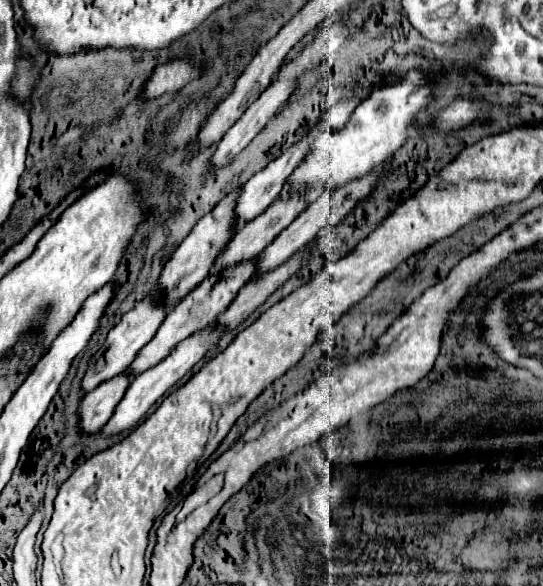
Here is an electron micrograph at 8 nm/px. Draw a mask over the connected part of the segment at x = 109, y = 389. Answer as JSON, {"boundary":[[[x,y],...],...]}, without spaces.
{"boundary":[[[124,371],[104,383],[100,383],[96,389],[92,389],[80,407],[80,429],[84,433],[94,433],[100,431],[108,419],[112,417],[116,405],[124,397],[128,385],[130,385],[130,375]]]}

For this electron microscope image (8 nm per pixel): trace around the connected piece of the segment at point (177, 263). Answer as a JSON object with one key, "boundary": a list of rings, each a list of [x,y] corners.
{"boundary":[[[242,187],[234,189],[230,195],[226,195],[210,213],[206,213],[196,227],[190,231],[190,235],[178,245],[178,249],[172,253],[170,261],[166,263],[158,287],[168,289],[168,293],[172,293],[172,297],[168,297],[168,305],[172,301],[182,299],[192,287],[196,287],[200,281],[204,281],[214,265],[214,261],[218,259],[218,255],[226,249],[226,245],[230,243],[232,235],[236,233],[236,199],[242,193]]]}

